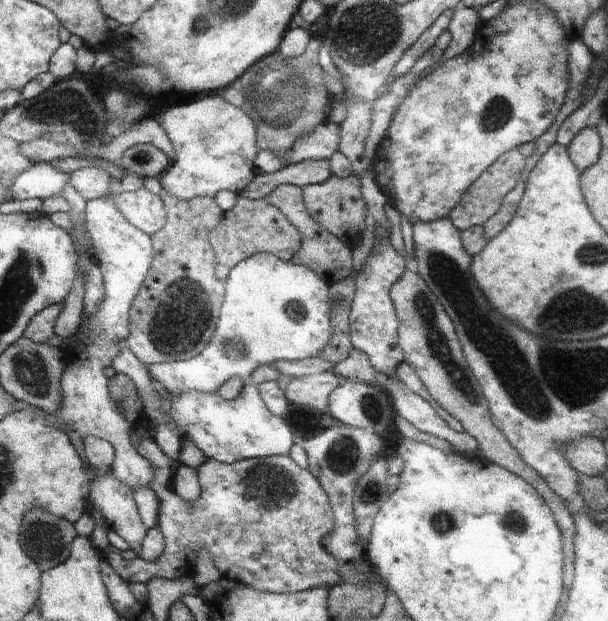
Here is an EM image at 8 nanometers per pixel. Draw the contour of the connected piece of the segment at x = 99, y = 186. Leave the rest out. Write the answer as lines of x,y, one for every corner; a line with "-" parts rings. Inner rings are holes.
83,167
69,175
71,184
86,201
105,198
111,194
109,182
111,176
107,170
95,167

